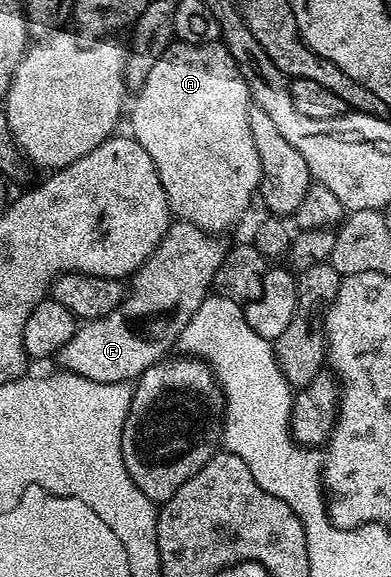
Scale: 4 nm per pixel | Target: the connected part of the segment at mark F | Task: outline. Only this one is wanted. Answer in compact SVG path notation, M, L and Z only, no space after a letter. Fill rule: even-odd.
M173 221L152 255L143 262L135 274L131 275L130 285L121 302L106 316L85 321L77 329L76 335L62 347L58 355L59 369L99 382L131 383L163 359L169 353L167 350L177 343L182 328L192 319L194 312L198 312L204 299L209 297L214 274L226 253L226 246L220 241L219 237L194 224Z

